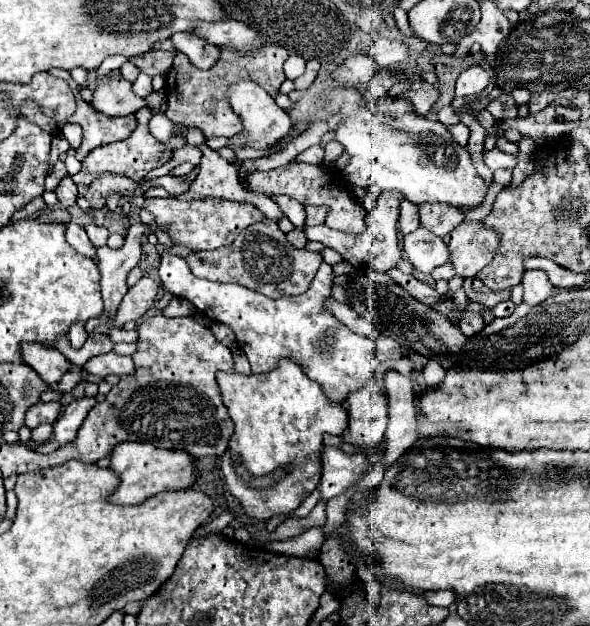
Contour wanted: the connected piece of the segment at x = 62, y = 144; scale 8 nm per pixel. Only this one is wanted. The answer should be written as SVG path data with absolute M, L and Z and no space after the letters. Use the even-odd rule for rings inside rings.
M54 136L50 151L50 168L49 174L52 173L54 164L58 161L61 153L67 152L70 149L69 142L63 136Z

